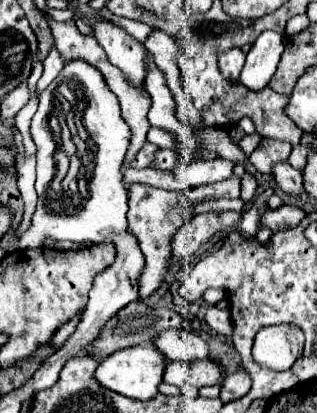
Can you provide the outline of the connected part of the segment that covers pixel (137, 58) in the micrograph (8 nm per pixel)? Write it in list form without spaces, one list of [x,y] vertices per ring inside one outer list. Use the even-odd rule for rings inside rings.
[[[94,22],[94,36],[104,48],[108,60],[120,68],[128,84],[144,90],[144,74],[148,74],[146,48],[128,36],[124,28],[112,26],[108,22]]]

